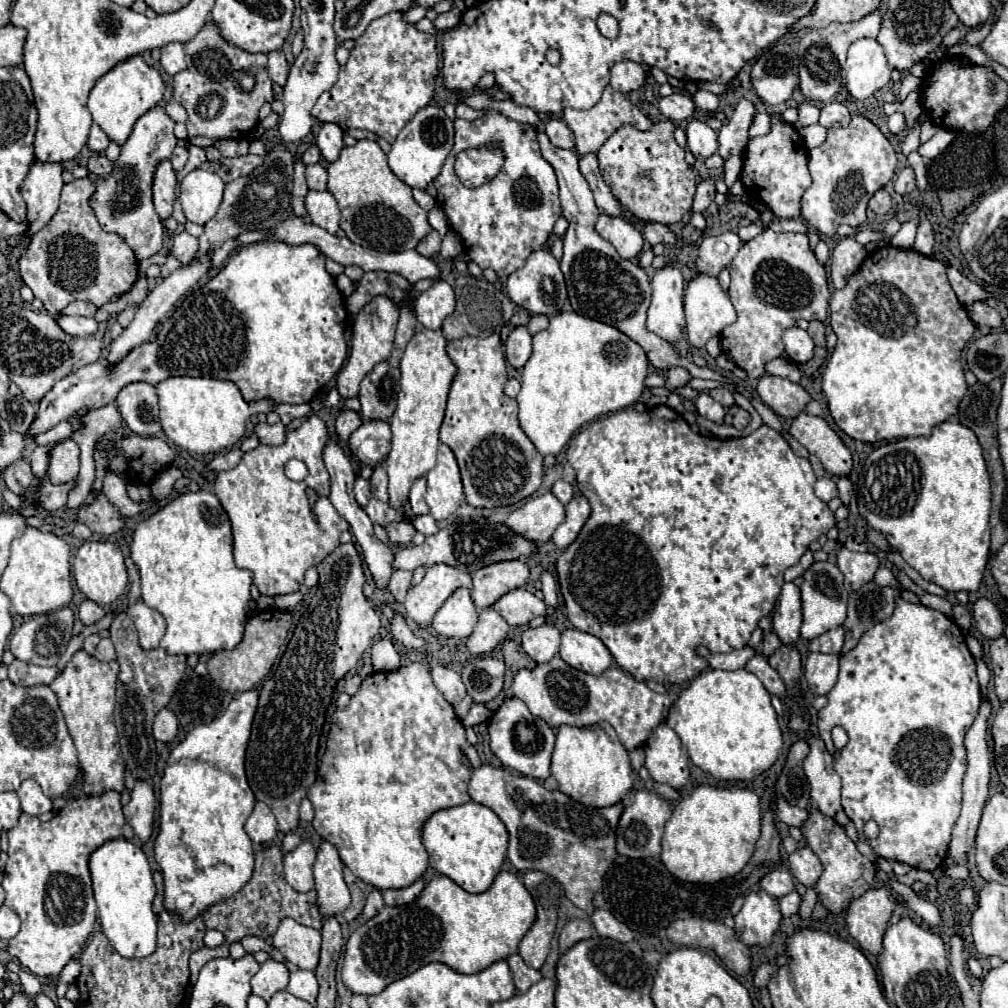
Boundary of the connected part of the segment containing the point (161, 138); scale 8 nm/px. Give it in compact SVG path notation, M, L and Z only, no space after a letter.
M153 106L147 110L133 126L127 142L121 146L121 156L113 174L103 180L95 178L95 196L91 206L99 218L99 224L107 232L115 232L131 246L139 260L147 260L163 250L165 228L159 220L153 202L151 202L151 180L159 160L169 160L173 148L177 146L177 138L173 134L175 122L165 114L163 106Z

